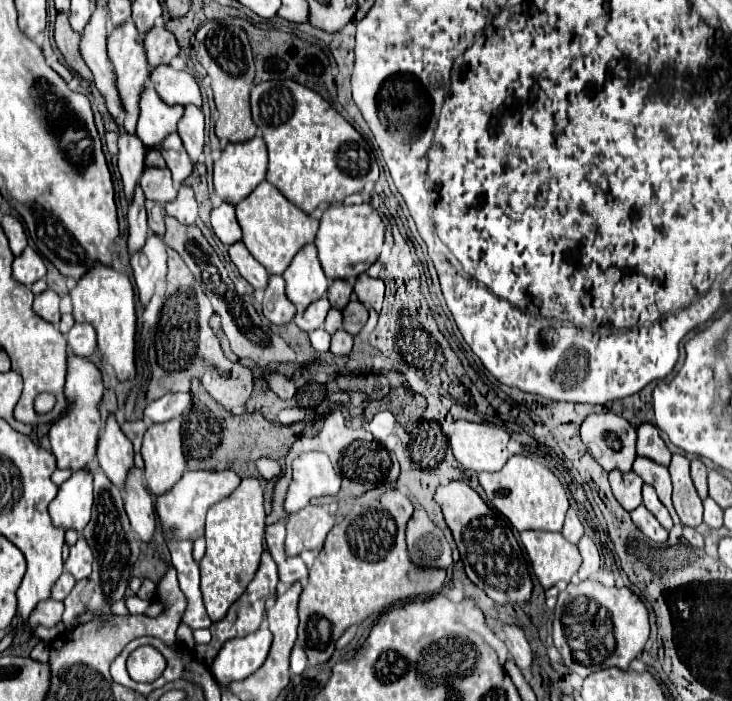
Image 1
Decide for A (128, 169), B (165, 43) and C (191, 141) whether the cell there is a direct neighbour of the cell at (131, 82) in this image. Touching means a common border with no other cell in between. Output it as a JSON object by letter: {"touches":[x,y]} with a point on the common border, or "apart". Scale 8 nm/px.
{"A":{"touches":[127,132]},"B":{"touches":[144,53]},"C":"apart"}

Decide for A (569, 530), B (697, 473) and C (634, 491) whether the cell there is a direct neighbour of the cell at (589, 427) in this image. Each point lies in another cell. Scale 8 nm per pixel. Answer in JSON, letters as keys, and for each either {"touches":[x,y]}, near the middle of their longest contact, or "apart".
{"A":"apart","B":"apart","C":{"touches":[620,470]}}

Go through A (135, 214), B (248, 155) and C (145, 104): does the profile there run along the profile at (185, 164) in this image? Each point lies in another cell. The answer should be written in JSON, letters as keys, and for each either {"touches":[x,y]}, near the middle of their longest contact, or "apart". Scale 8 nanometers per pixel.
{"A":"apart","B":"apart","C":{"touches":[164,138]}}

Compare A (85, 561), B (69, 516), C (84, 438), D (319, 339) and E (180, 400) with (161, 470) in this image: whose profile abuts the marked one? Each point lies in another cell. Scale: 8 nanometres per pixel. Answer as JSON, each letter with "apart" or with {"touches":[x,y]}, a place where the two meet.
{"A":"apart","B":"apart","C":"apart","D":"apart","E":{"touches":[164,421]}}

